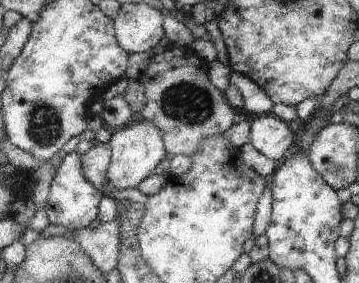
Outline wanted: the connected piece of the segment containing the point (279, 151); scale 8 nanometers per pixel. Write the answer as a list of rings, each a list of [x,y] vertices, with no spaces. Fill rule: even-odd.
[[[271,114],[258,116],[251,125],[251,145],[269,159],[282,163],[295,147],[294,133],[278,116]]]

